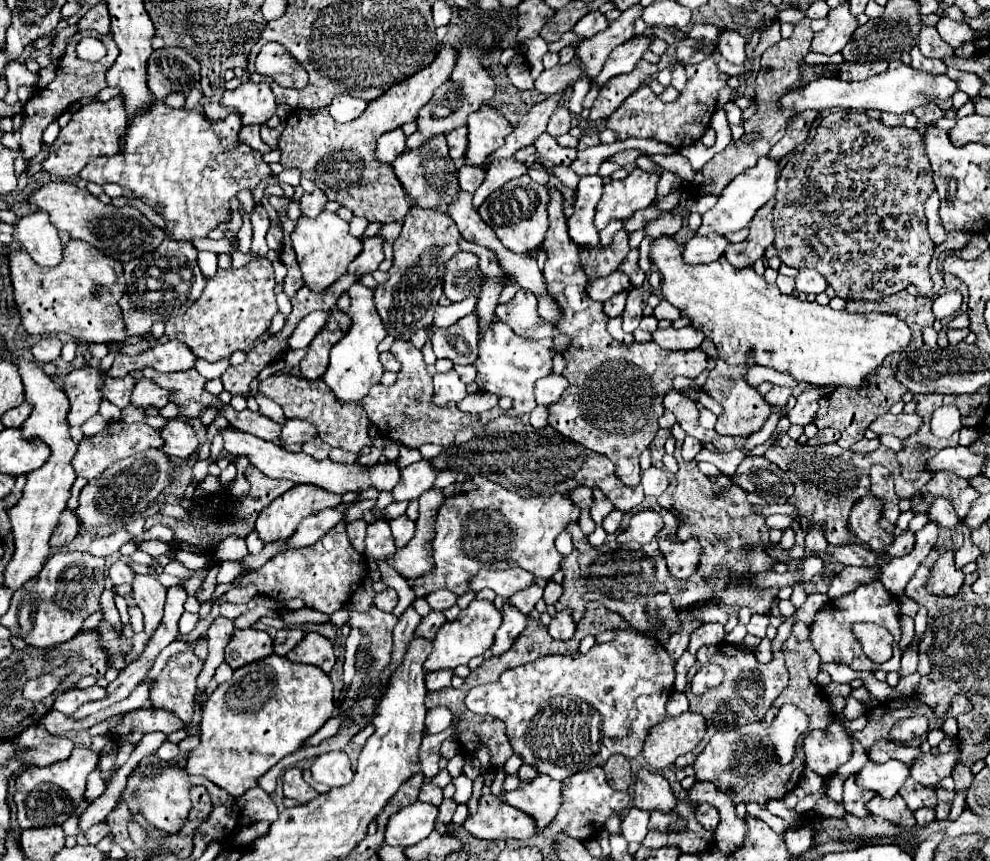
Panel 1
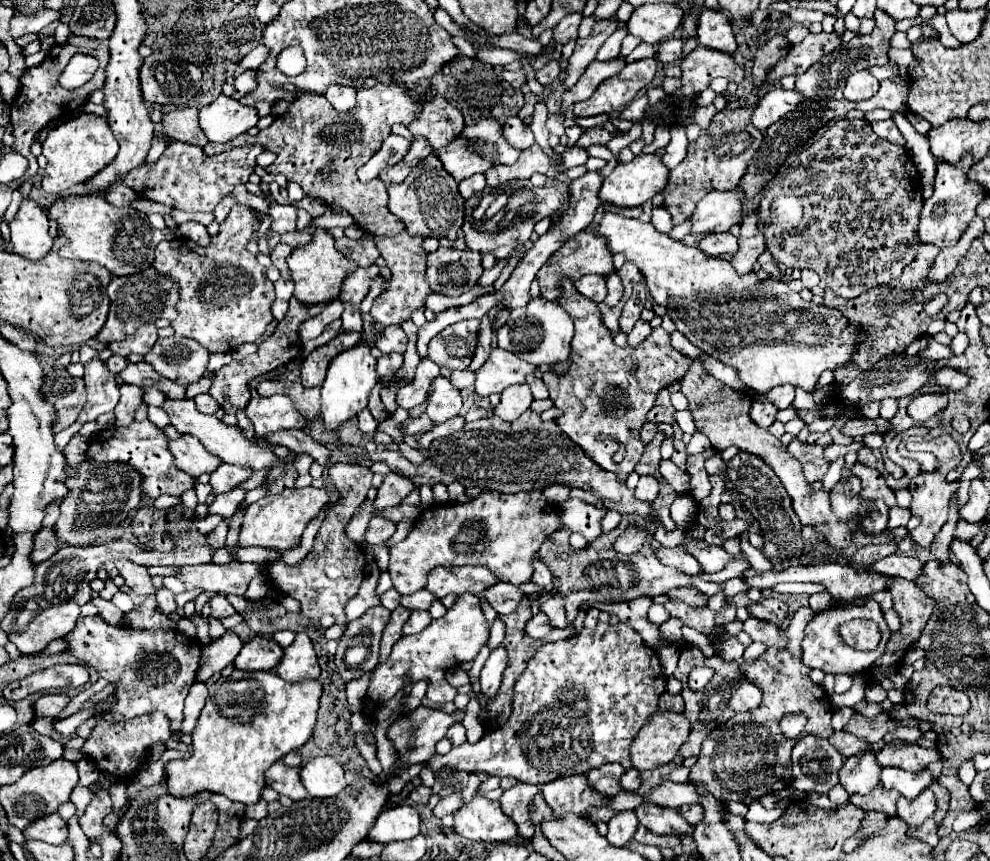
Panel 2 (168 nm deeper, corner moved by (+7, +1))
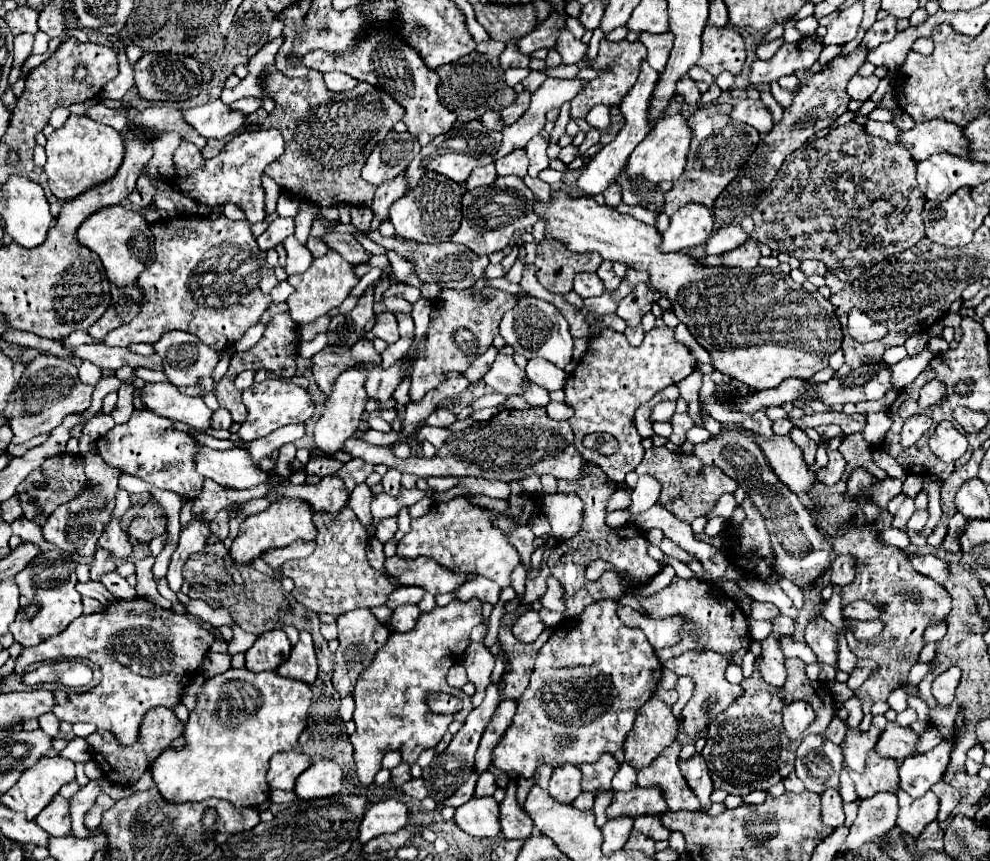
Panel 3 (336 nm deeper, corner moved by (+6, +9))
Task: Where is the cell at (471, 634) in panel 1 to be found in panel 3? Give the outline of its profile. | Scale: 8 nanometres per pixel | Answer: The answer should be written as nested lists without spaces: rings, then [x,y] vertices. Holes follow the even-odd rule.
[[[477,599],[467,601],[465,605],[451,601],[445,607],[421,613],[411,631],[391,633],[385,647],[377,649],[375,661],[359,675],[353,691],[353,721],[357,731],[351,735],[351,745],[361,785],[367,787],[373,783],[387,751],[399,751],[403,761],[413,765],[423,749],[435,747],[441,741],[453,721],[465,721],[471,711],[471,699],[461,689],[449,687],[445,675],[457,657],[469,647],[469,633],[483,619],[481,605],[483,603]],[[429,693],[451,693],[453,697],[459,697],[465,707],[455,715],[431,713],[427,707]]]

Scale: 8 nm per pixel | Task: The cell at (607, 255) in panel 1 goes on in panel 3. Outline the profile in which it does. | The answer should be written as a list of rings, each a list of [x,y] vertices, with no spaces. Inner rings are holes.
[[[545,237],[537,245],[537,279],[551,293],[569,293],[573,289],[573,277],[577,273],[595,273],[599,265],[601,257],[597,257],[597,253],[569,253],[565,245],[553,241],[551,237]]]

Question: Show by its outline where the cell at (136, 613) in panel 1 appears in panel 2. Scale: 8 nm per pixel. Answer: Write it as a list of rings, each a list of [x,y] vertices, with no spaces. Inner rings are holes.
[[[118,591],[118,593],[112,597],[112,603],[114,603],[124,615],[128,615],[128,613],[134,609],[134,601],[132,601],[132,597],[126,595],[126,593],[122,593],[122,591]]]

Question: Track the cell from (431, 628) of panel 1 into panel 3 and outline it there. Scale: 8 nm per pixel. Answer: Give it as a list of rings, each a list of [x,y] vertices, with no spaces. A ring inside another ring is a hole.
[[[401,605],[397,609],[393,609],[393,615],[391,619],[385,623],[385,627],[391,631],[391,633],[405,633],[409,629],[413,629],[413,625],[417,623],[417,617],[419,617],[419,607],[417,605]]]

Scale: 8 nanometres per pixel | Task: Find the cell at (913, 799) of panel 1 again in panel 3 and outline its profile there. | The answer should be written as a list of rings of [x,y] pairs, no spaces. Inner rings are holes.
[[[905,791],[897,793],[899,797],[899,817],[897,827],[911,835],[911,839],[917,839],[923,829],[937,819],[937,797],[933,791],[927,791],[923,797],[913,799]]]

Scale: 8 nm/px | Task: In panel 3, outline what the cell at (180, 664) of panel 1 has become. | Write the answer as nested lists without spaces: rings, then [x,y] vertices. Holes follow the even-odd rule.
[[[147,599],[115,601],[93,615],[81,615],[65,633],[45,641],[45,645],[23,649],[17,659],[15,673],[23,673],[27,665],[49,657],[79,657],[99,665],[103,673],[101,685],[83,693],[56,690],[53,713],[67,723],[93,723],[111,731],[117,741],[127,747],[137,741],[141,721],[153,707],[173,709],[189,677],[199,669],[215,635],[197,623],[195,615],[181,615],[163,609]]]

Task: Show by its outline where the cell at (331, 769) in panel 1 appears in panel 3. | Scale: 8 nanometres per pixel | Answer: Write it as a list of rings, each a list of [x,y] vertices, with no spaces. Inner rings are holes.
[[[331,759],[315,761],[295,783],[295,795],[301,801],[331,797],[341,791],[343,771]]]

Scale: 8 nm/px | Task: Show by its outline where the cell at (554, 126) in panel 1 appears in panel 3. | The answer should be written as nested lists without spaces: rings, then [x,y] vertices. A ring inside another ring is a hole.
[[[563,27],[559,37],[557,37],[557,43],[555,43],[555,49],[561,53],[563,57],[563,65],[571,65],[571,63],[579,63],[587,51],[587,45],[583,45],[581,41],[577,41],[573,37],[573,33]]]

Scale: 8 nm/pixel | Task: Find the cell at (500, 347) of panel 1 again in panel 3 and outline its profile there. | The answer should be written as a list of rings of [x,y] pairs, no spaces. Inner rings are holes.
[[[499,353],[493,367],[485,373],[483,381],[493,391],[499,391],[503,395],[521,395],[523,393],[525,371],[515,365],[511,355]]]

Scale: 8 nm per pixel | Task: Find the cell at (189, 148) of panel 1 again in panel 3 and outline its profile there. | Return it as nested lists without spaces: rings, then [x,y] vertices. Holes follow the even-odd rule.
[[[259,129],[235,135],[225,149],[205,161],[201,157],[201,151],[187,141],[181,141],[179,149],[175,151],[175,167],[179,183],[185,183],[185,193],[193,197],[199,203],[205,203],[209,207],[223,205],[223,203],[235,203],[245,211],[245,217],[249,223],[257,223],[265,219],[265,191],[261,185],[261,175],[265,167],[273,161],[277,161],[283,153],[283,137],[277,129]]]

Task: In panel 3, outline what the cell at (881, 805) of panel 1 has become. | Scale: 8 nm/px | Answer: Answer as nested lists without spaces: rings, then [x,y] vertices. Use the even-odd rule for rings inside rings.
[[[871,751],[867,755],[863,773],[857,773],[853,769],[847,769],[847,771],[857,785],[857,795],[861,799],[873,797],[879,791],[897,791],[899,789],[899,761],[881,757],[875,751]]]

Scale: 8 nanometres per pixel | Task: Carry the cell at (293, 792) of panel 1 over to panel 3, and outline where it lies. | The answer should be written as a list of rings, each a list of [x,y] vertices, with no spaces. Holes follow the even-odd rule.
[[[293,749],[287,753],[277,753],[271,757],[271,767],[267,773],[267,781],[271,789],[293,791],[297,777],[311,767],[311,757]]]

